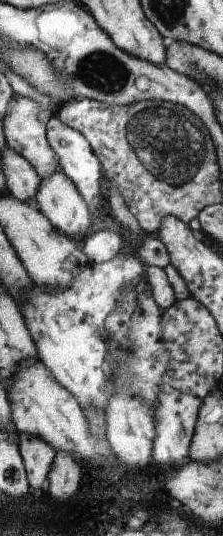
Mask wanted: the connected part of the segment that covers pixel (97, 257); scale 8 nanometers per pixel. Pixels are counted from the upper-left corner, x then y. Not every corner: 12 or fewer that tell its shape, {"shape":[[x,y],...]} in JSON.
{"shape":[[98,230],[82,251],[90,263],[114,259],[122,233]]}

